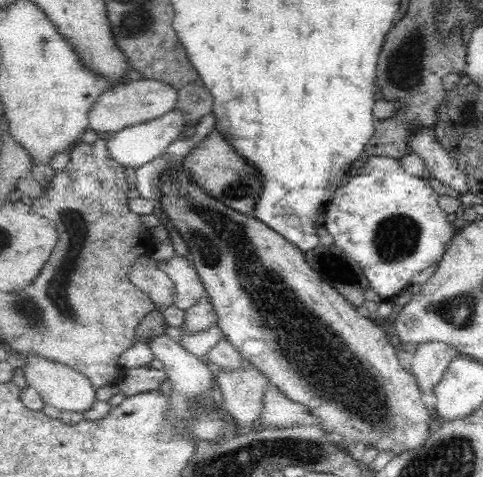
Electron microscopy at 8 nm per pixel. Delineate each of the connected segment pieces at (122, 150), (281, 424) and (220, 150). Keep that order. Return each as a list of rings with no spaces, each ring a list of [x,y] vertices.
[[[172,110],[164,116],[141,124],[128,126],[119,132],[106,136],[106,150],[110,157],[120,163],[124,170],[133,168],[137,170],[143,164],[154,160],[165,152],[171,142],[182,137],[182,129],[185,128],[185,115],[182,111]]]
[[[268,382],[263,394],[263,410],[261,412],[260,427],[265,428],[290,428],[292,424],[310,420],[309,410],[306,406],[298,405],[282,394],[278,387]]]
[[[212,131],[212,134],[206,136],[190,150],[182,162],[182,167],[192,173],[194,183],[198,187],[202,187],[202,191],[206,195],[210,195],[216,201],[220,201],[242,214],[252,215],[254,204],[258,201],[262,190],[260,175],[258,175],[258,170],[252,170],[244,157],[240,157],[232,149],[232,145],[226,141],[221,132]]]

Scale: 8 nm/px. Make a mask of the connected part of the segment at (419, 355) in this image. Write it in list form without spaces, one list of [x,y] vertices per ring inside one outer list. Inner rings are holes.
[[[432,341],[418,344],[412,356],[410,372],[428,400],[432,397],[432,388],[438,384],[438,380],[442,378],[450,362],[458,356],[462,356],[458,350],[444,342]]]

